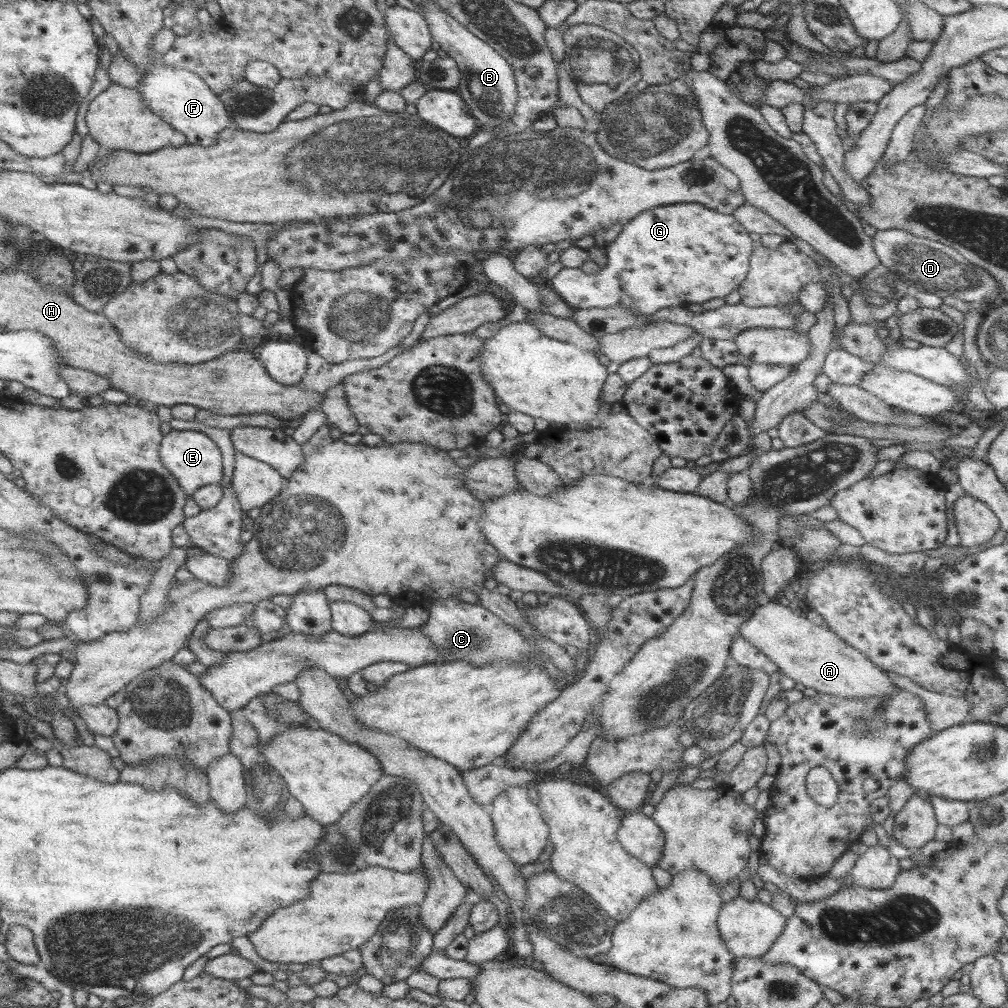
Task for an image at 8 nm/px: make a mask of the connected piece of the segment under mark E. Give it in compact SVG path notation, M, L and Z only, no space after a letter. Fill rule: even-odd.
M171 430L162 437L159 448L160 462L176 478L178 486L187 497L202 486L221 485L223 480L222 455L218 445L203 432L195 430Z

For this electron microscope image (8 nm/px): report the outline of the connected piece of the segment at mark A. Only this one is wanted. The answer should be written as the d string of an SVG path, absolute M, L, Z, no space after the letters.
M776 599L760 606L739 626L738 635L763 652L779 671L803 684L808 692L838 695L847 699L876 697L882 704L897 688L884 669L842 640L832 629L813 624L804 613L782 606Z

